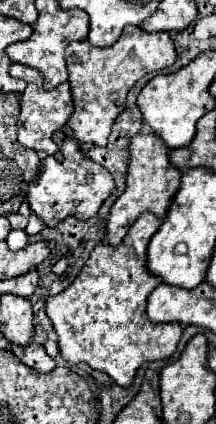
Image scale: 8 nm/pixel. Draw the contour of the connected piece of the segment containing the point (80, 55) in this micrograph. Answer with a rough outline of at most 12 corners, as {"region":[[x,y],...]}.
{"region":[[128,25],[110,47],[70,43],[68,127],[104,145],[126,95],[176,61],[170,33]]}

